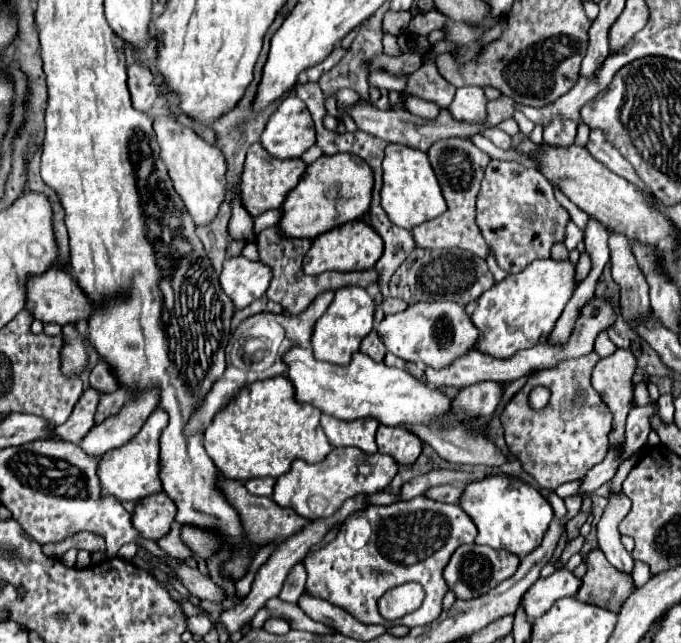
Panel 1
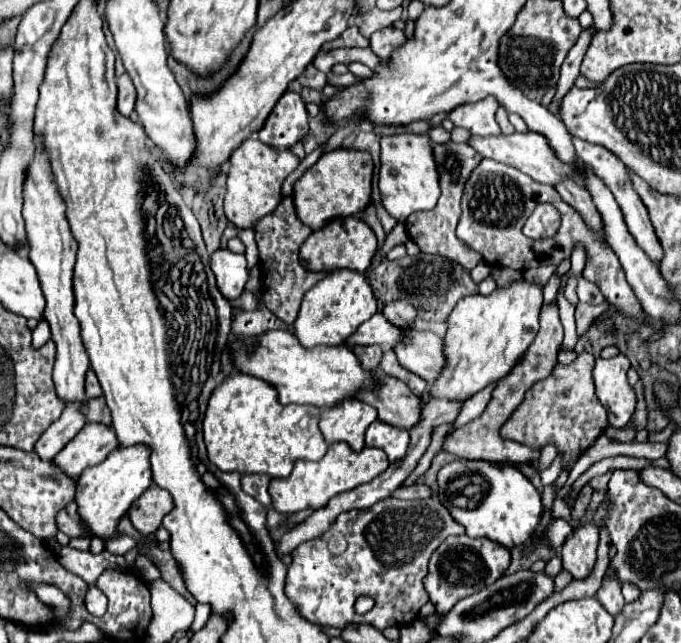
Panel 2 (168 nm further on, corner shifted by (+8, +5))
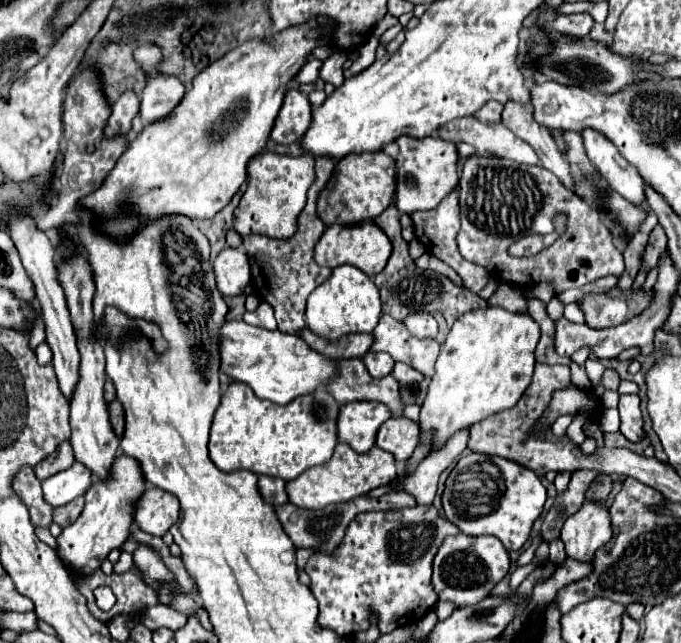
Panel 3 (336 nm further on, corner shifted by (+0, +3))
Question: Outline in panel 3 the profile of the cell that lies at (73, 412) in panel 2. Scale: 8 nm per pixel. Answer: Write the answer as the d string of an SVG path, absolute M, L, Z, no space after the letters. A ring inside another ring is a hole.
M62 441L62 445L58 445L56 453L42 459L36 467L34 467L34 473L38 479L46 479L58 471L64 471L68 469L70 465L74 463L74 451L70 449L70 441Z

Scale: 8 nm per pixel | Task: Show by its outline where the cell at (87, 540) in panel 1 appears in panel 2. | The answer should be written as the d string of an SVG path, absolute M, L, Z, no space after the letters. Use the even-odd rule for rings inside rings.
M70 501L68 507L64 507L58 515L56 515L56 525L60 531L64 531L68 537L90 537L80 519L78 519L78 511L76 511L76 503Z

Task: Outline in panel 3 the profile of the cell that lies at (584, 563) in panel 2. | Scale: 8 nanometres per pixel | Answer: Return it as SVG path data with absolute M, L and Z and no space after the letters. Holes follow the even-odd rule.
M584 501L578 513L570 515L562 527L562 541L570 559L592 563L598 547L612 539L610 515L602 503Z

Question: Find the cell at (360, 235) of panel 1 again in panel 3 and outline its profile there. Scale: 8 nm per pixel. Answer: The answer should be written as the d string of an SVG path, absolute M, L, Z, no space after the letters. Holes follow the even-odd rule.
M364 221L364 223L356 223L356 225L330 225L322 233L320 241L316 243L314 261L318 265L330 267L330 269L348 263L348 265L358 267L366 275L374 277L386 267L390 253L392 253L392 245L390 245L390 239L386 237L386 233L374 221Z

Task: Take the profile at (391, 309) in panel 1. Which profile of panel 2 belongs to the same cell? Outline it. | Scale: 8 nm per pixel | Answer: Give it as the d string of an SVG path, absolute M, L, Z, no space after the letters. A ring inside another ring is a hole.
M388 303L384 307L384 317L394 323L394 327L414 327L414 321L416 321L416 309L410 305L410 303Z

